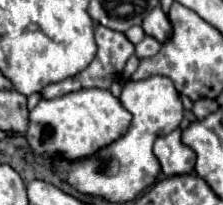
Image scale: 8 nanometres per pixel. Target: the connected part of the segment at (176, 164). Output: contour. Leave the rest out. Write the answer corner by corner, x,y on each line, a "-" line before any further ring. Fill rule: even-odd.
181,128
173,130
167,136
159,136
155,140
153,148
161,172
165,176
177,176
177,174
191,174
195,164
195,154
181,142

